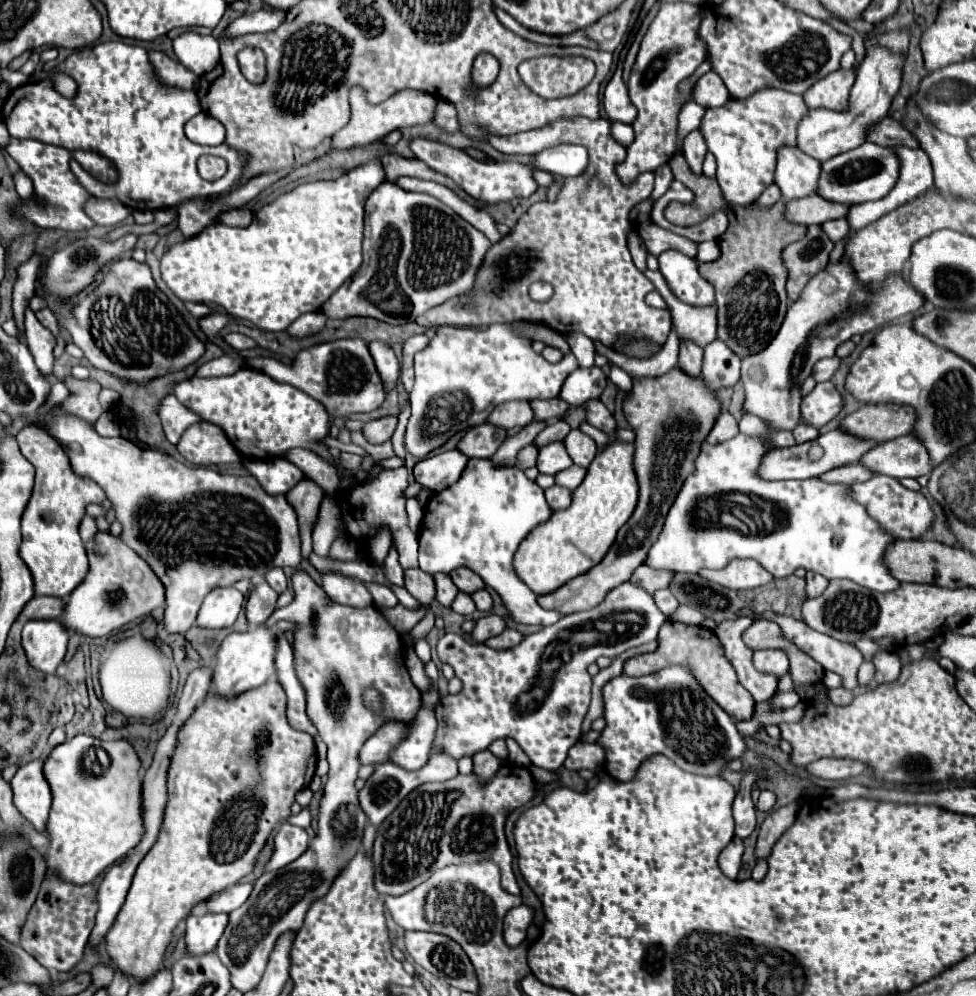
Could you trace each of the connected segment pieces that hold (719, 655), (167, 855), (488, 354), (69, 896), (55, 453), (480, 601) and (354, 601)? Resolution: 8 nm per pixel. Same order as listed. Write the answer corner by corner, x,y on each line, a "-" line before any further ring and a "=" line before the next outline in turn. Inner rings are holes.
666,620
660,628
660,634
658,634
658,648
654,652
636,654
636,656
628,658
624,662
624,672
628,676
644,676
644,674
658,672
658,670
674,666
674,664
688,666
688,670
698,680
698,684
706,690
706,694
710,694
710,698
714,698
714,702
724,712
728,712
736,722
750,720
750,716
754,712
754,700
746,692
746,688
738,682
730,662
726,662
724,648
722,648
718,636
704,626
688,626
682,622
=
270,678
266,684
252,688
252,690
246,690
246,692
234,696
234,698
224,698
224,696
218,696
216,692
208,690
204,702
200,706
196,706
192,716
178,730
178,744
172,752
170,766
168,766
168,804
166,804
166,810
164,810
164,822
162,822
158,840
150,848
150,852
144,856
144,860
140,862
136,876
134,876
134,882
132,882
132,888
130,888
130,894
128,894
122,910
118,912
114,928
106,934
106,950
108,950
110,958
114,960
116,968
120,968
122,972
126,972
132,978
142,978
142,976
150,978
150,974
154,974
154,970
158,970
162,966
166,946
174,936
174,928
184,920
184,916
190,912
190,908
196,906
198,902
208,900
210,896
214,896
222,890
234,886
242,876
246,876
252,870
256,856
262,850
262,846
266,844
266,838
270,836
272,828
278,822
282,822
290,816
290,806
294,804
296,792
310,786
314,770
316,770
316,740
314,740
312,734
300,732
300,730
290,726
290,722
286,718
286,692
282,690
282,686
276,678
=
526,320
512,324
492,324
488,328
440,326
436,330
436,336
428,342
428,346
414,356
416,382
410,394
412,416
406,428
406,448
410,454
418,458
428,456
456,432
484,424
490,410
502,402
534,400
534,398
548,400
558,396
568,374
578,368
575,356
572,353
567,354
560,362
551,364
542,354
536,354
532,350
532,340
524,338
516,324
526,324
=
46,878
38,898
28,912
26,924
20,934
20,946
34,956
44,968
68,972
72,970
84,954
84,946
94,928
94,916
98,910
94,886
70,886
68,882
58,882
58,878
=
26,426
18,434
20,450
36,468
34,494
22,514
22,544
20,558
32,572
36,596
68,596
88,572
88,558
78,536
78,524
86,514
86,504
104,502
102,488
90,478
80,478
72,472
62,446
44,430
=
478,590
476,594
472,594
471,596
474,598
474,602
476,602
478,610
482,610
482,612
490,612
490,610
492,610
494,602
492,602
492,596
490,596
490,592
488,592
488,590
-
478,596
480,596
480,598
478,598
=
322,572
322,586
340,604
364,608
374,604
372,594
360,578
346,576
342,572

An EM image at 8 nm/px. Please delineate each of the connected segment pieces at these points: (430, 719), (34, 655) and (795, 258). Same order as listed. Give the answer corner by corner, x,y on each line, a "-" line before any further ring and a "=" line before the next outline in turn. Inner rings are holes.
420,710
414,722
418,722
418,726
414,726
414,734
410,734
410,738
406,738
406,742
402,742
402,746
398,746
390,756
392,762
398,762
398,766
406,770
416,770
426,764
438,728
436,716
426,714
426,710
=
32,620
24,624
22,648
28,662
44,672
54,674
64,660
68,644
68,632
58,620
=
810,226
806,236
800,242
790,246
790,252
788,248
784,250
782,256
790,272
788,284
786,284
790,304
794,304
800,298
810,278
826,268
832,248
834,248
834,242
824,234
822,226

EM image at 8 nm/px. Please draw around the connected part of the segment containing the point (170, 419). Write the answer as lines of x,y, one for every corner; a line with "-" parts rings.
174,394
164,396
164,398
158,402
156,412
158,412
160,420
162,420
166,438
168,438
172,444
178,444
182,432
184,432
190,424
194,424
194,422
200,420
194,412
186,410
186,408
176,400

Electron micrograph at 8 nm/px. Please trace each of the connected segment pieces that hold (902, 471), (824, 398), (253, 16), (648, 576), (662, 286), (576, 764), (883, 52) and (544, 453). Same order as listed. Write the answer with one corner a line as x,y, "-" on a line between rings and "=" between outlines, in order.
906,434
870,448
860,464
874,474
886,474
892,478
920,478
930,474
930,458
926,448
914,434
=
818,382
814,390
802,400
802,418
814,426
822,428
830,422
842,408
842,396
832,382
=
268,10
242,14
234,22
230,22
228,32
232,36
242,36
242,34
248,34
248,32
268,32
268,30
278,28
282,24
284,16
286,16
284,12
268,12
=
638,566
630,578
630,582
634,586
640,586
642,590
646,590
648,594
654,594
656,590
662,590
662,588
668,588
668,582
672,578
672,572
670,570
654,570
654,568
648,568
648,566
=
645,270
643,274
654,284
655,289
661,294
670,312
674,326
680,338
690,338
700,346
706,346
716,338
718,328
718,310
716,306
690,306
680,302
671,292
666,280
659,270
=
578,742
570,748
570,754
564,762
564,766
568,770
598,770
602,766
602,758
604,758
604,750
598,744
586,744
586,742
=
870,46
866,58
856,70
856,82
850,92
850,108
846,112
834,112
828,108
810,108
798,124
798,148
816,160
830,160
836,154
848,152
862,142
866,142
866,130
872,122
886,116
892,98
896,96
902,80
902,68
906,64
906,54
888,50
886,46
=
552,442
550,446
540,448
538,470
542,474
558,474
560,470
566,470
570,464
572,464
572,460
562,442

